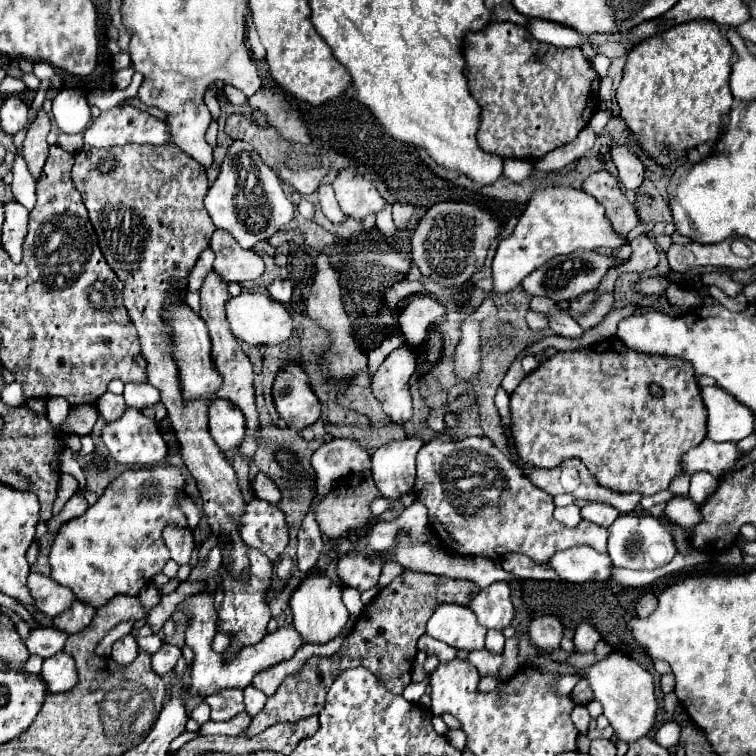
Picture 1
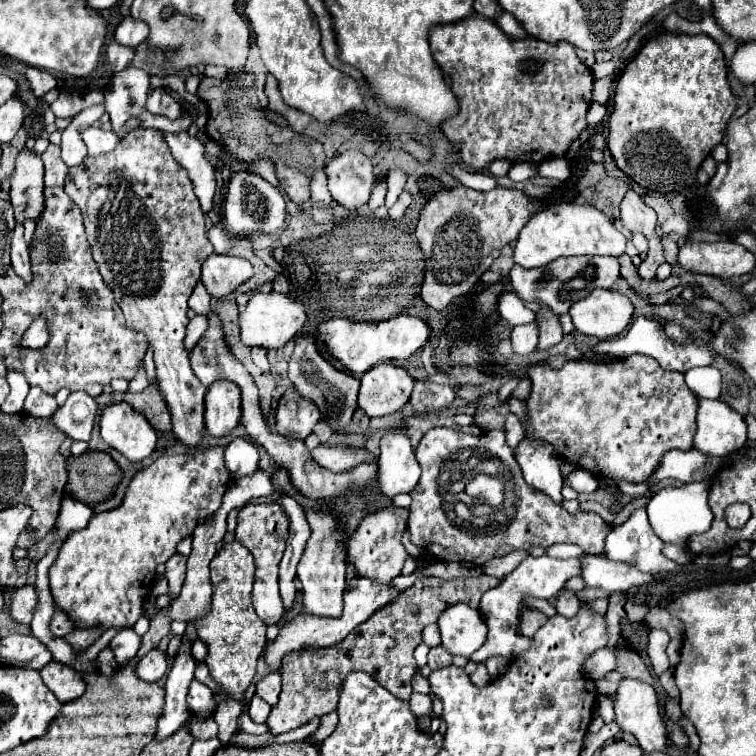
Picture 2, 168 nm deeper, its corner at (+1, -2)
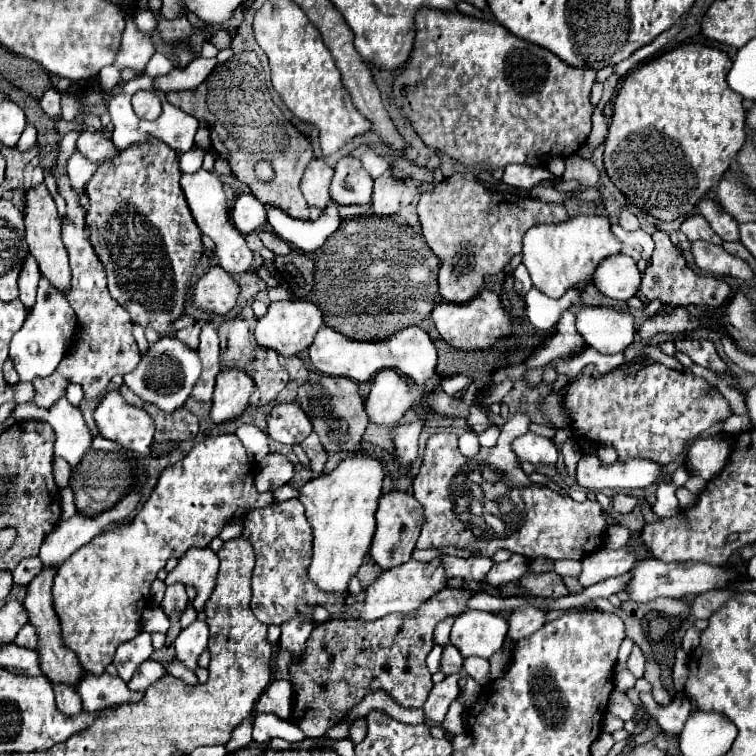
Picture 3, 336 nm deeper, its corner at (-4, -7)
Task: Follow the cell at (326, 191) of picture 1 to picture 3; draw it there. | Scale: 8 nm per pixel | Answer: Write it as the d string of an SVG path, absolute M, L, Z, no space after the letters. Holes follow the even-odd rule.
M313 159L301 179L301 193L305 195L311 207L325 209L331 201L329 183L333 177L333 169L323 159Z

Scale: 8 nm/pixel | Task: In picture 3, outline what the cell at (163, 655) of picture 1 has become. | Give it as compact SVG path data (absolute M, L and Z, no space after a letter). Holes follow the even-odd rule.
M147 659L145 663L141 663L141 667L135 671L133 679L127 683L131 691L145 691L153 681L161 679L165 675L165 667L159 661Z

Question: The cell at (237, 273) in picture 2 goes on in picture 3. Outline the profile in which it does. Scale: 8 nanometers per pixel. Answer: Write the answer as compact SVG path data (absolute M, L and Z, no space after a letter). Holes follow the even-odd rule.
M215 265L197 281L193 301L205 311L225 315L235 307L239 293L241 285L235 281L235 277Z

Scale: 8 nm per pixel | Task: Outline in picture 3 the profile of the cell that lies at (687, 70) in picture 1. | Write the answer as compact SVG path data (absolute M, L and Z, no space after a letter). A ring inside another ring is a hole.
M689 43L689 45L679 45L671 51L661 53L659 57L639 65L635 71L631 71L627 75L627 79L623 81L623 87L617 93L617 99L613 103L613 121L609 125L609 133L605 139L605 169L607 175L611 177L611 181L615 183L615 187L629 199L629 203L641 207L645 213L651 213L657 219L663 221L673 221L685 213L689 213L701 197L705 197L713 187L717 187L719 179L723 177L723 173L729 169L729 163L735 159L735 155L739 153L739 149L745 143L745 107L743 107L743 97L733 93L733 89L727 85L725 77L731 69L731 59L727 53L709 47L709 45L701 45L701 43Z

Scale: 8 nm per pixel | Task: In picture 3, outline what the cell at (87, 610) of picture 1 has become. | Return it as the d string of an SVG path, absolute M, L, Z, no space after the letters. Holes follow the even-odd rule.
M31 623L23 625L15 637L15 643L21 647L27 647L27 649L35 649L37 647L37 629Z

